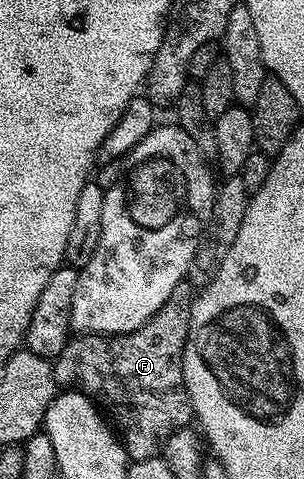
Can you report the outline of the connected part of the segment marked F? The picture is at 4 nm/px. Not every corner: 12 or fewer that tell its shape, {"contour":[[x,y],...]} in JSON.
{"contour":[[195,295],[140,330],[75,335],[55,385],[105,409],[131,461],[191,423],[182,359]]}

